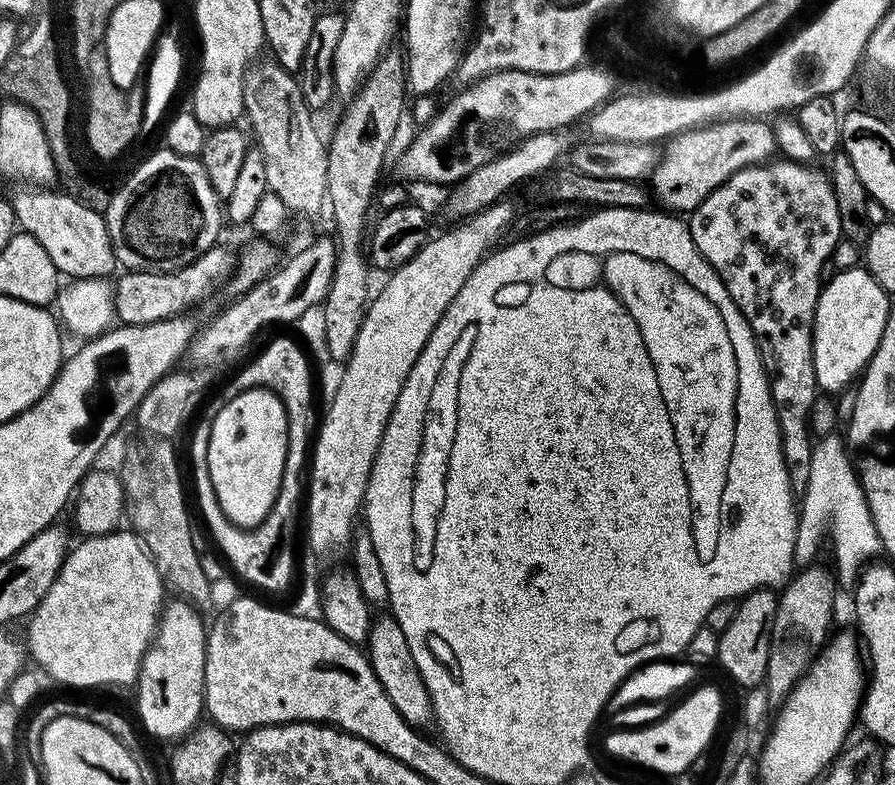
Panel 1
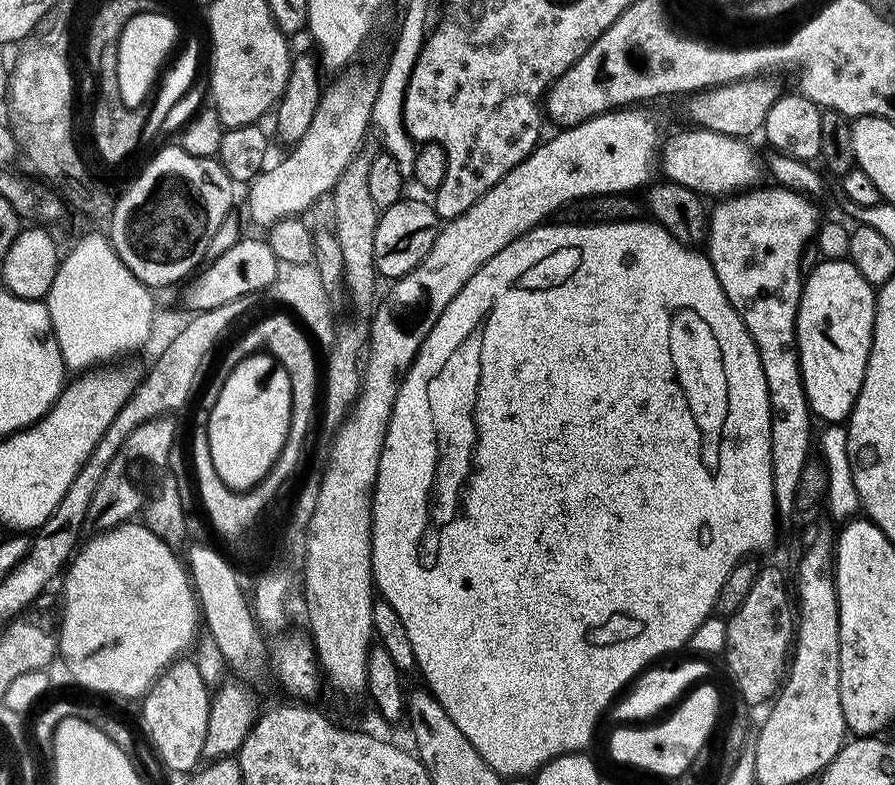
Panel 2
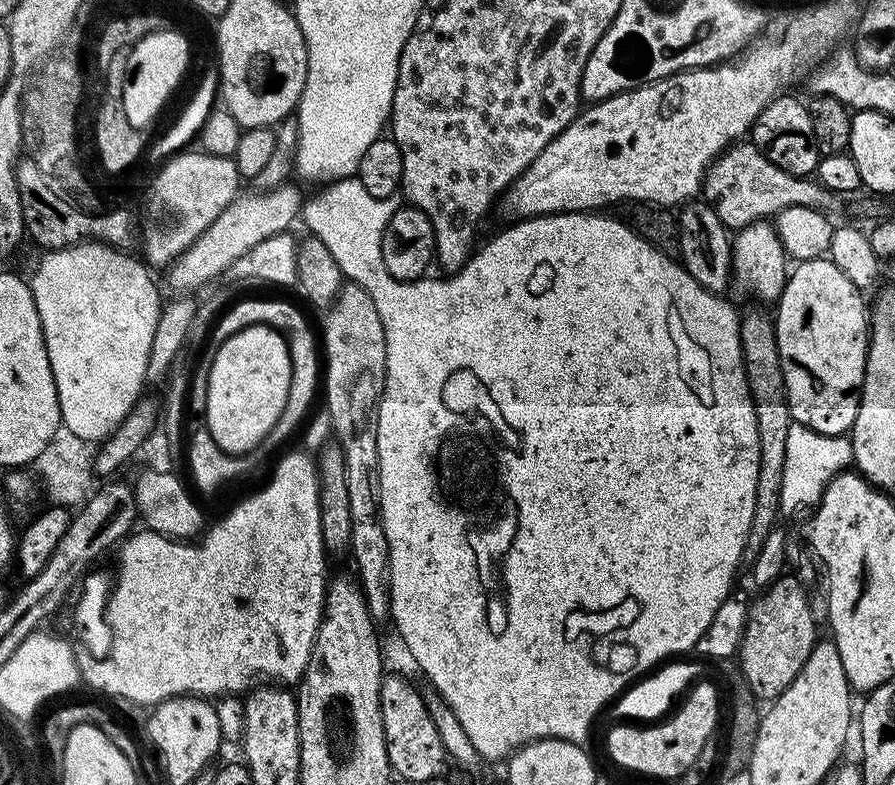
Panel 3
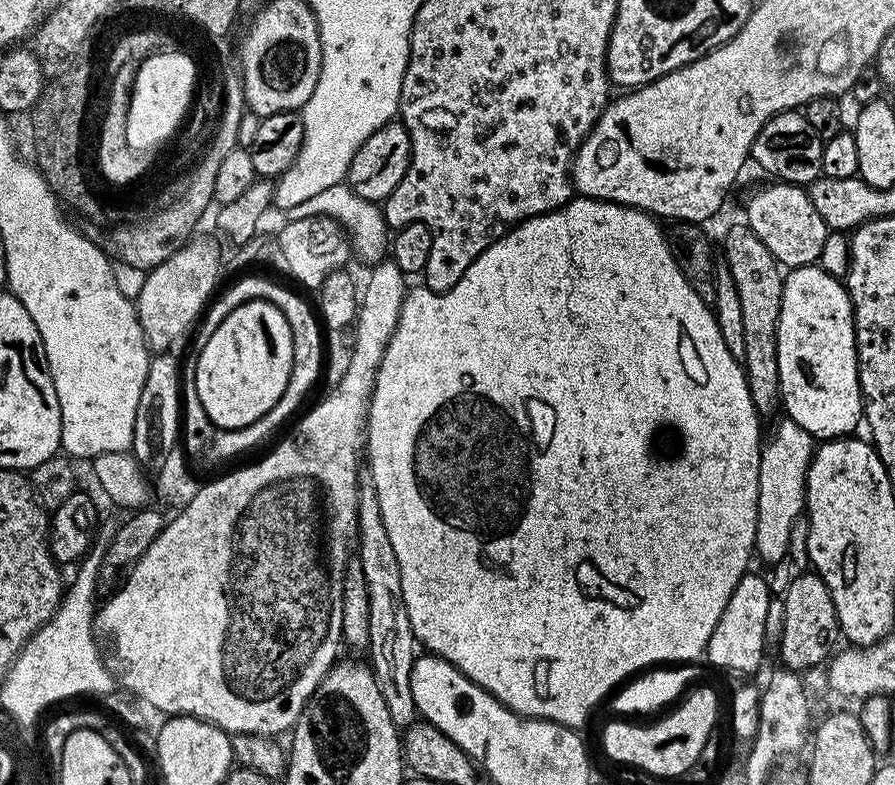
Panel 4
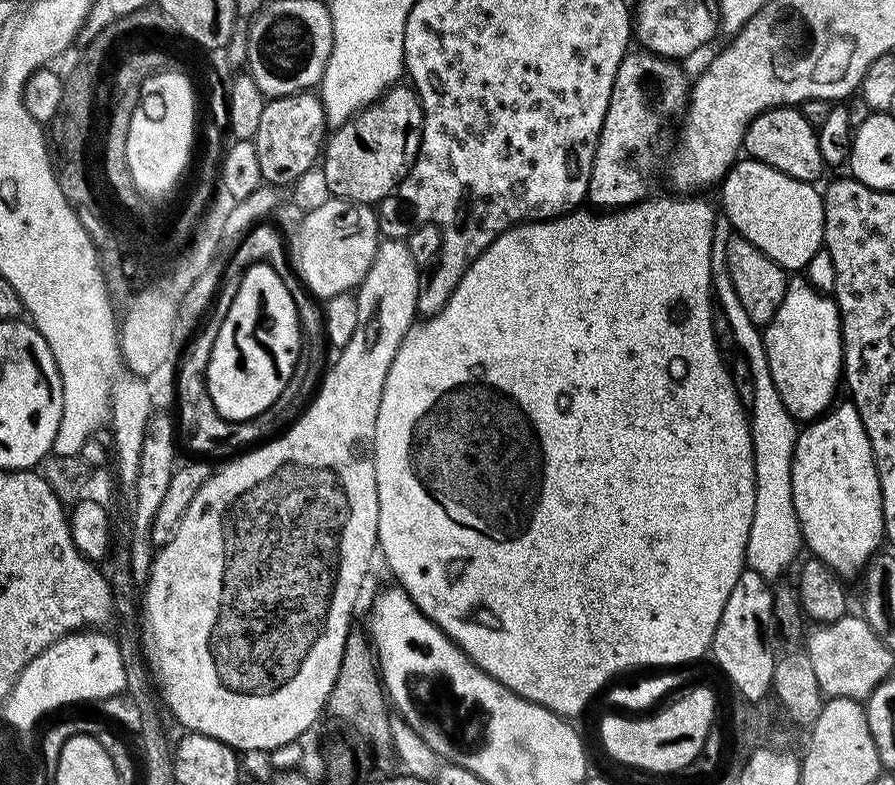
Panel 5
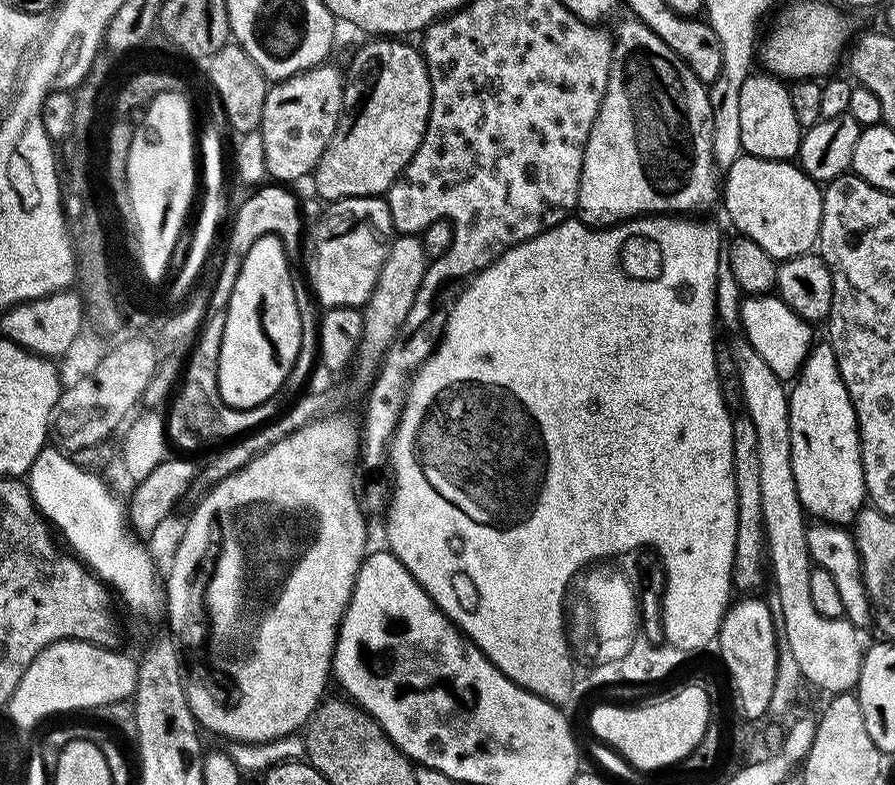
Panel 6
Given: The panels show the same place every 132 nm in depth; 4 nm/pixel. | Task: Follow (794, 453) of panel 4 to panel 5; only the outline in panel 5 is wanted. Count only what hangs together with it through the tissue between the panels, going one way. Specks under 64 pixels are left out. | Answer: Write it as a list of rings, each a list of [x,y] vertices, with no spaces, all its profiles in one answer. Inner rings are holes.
[[[723,212],[717,213],[714,224],[714,241],[711,242],[711,278],[717,307],[726,314],[732,327],[736,348],[750,366],[751,382],[754,383],[754,406],[749,409],[749,428],[752,432],[752,453],[755,464],[754,518],[751,519],[747,548],[744,551],[745,567],[760,574],[769,582],[788,567],[802,548],[800,524],[793,504],[792,462],[793,450],[799,436],[797,421],[786,410],[770,374],[763,331],[747,317],[734,284],[726,268],[726,243],[734,234],[732,223]]]

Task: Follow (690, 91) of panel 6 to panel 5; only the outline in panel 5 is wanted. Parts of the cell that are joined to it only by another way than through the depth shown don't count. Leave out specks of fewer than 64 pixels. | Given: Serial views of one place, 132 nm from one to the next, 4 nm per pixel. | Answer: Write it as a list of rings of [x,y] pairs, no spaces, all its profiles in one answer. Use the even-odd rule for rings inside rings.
[[[638,50],[625,56],[615,76],[611,90],[610,106],[600,131],[595,160],[592,163],[587,203],[596,210],[619,210],[630,204],[638,204],[649,195],[650,182],[647,178],[650,168],[652,146],[660,132],[687,107],[690,95],[690,80],[687,80],[680,64],[667,57],[656,56],[647,50]]]

